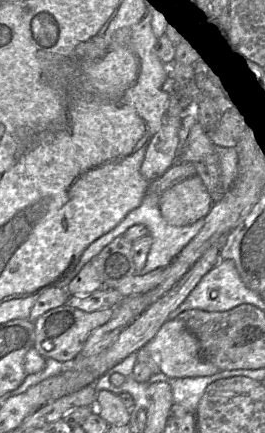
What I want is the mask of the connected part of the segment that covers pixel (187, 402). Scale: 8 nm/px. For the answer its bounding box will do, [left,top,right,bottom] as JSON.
[146,372,248,416]

